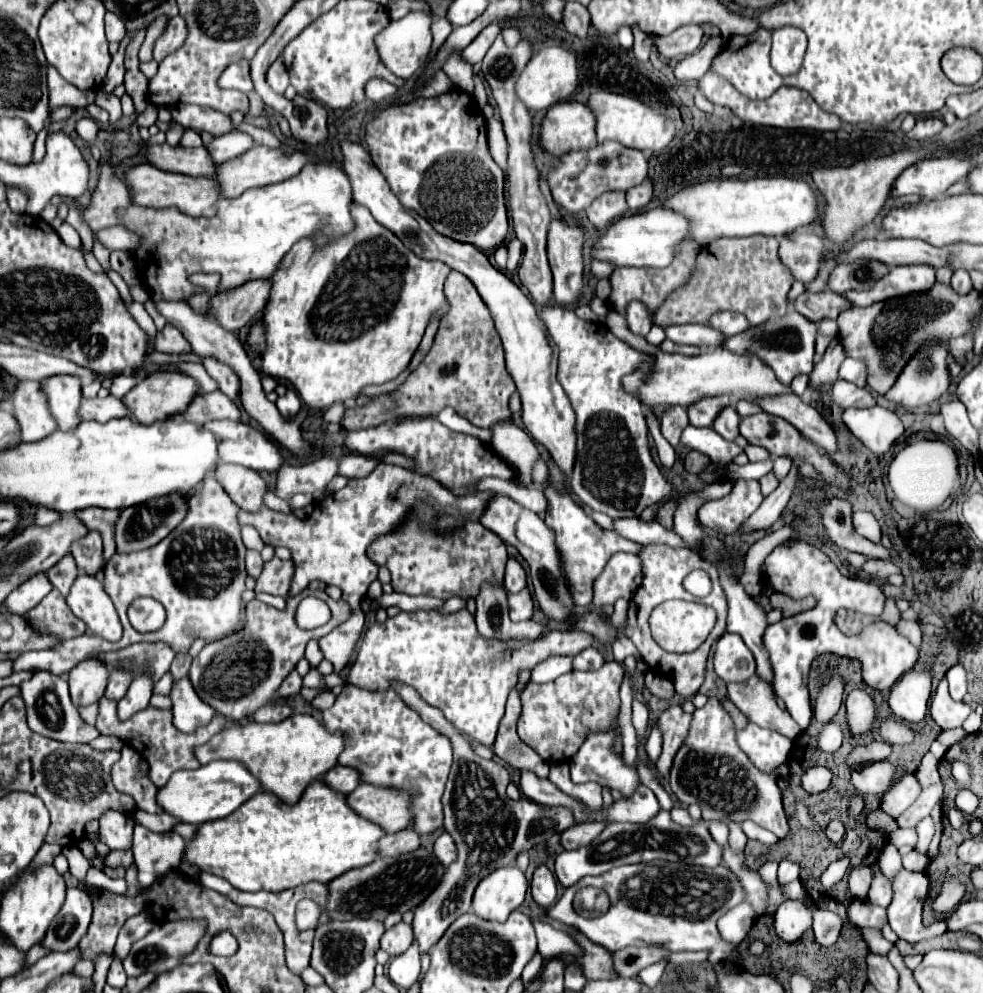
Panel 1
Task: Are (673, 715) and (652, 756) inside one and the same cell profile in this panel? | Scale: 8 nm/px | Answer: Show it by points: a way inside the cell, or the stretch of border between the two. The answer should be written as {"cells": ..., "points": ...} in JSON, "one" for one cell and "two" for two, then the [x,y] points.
{"cells":"two","points":[[654,765],[657,762],[657,759],[659,759],[659,757],[661,756],[661,753],[663,751],[663,736],[656,720]]}

